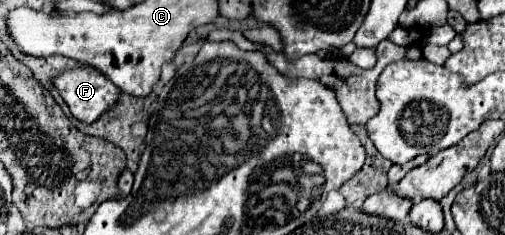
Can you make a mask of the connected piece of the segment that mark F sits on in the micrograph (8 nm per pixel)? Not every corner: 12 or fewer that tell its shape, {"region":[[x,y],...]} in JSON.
{"region":[[91,67],[51,79],[87,125],[111,111],[121,89]]}

